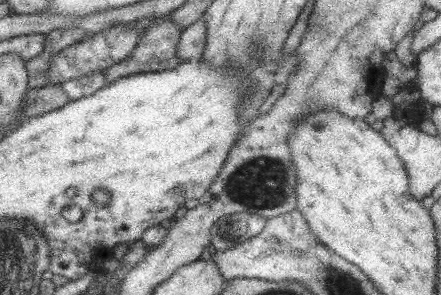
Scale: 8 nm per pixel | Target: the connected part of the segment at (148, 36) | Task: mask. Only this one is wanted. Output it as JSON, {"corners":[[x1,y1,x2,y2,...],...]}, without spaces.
{"corners":[[170,16,159,25,147,26,135,50,121,62,104,70,107,84,128,75,177,67,177,49,181,35,182,32]]}

